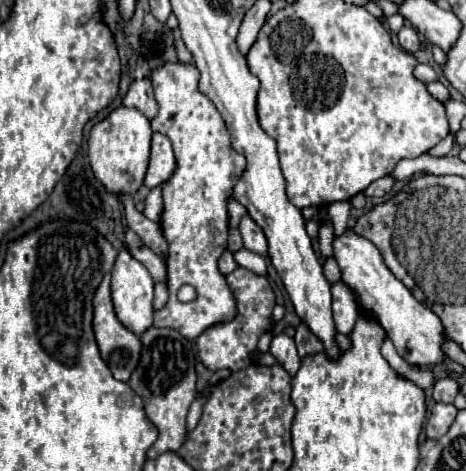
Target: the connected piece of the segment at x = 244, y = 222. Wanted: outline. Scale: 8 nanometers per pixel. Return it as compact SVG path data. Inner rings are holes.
M249 215L241 217L239 231L241 231L241 237L243 237L243 245L249 251L259 253L259 255L267 255L267 239L265 239L261 227Z

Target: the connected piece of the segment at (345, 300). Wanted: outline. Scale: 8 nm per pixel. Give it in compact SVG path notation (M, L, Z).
M343 281L335 283L331 287L331 293L333 293L335 327L339 333L349 335L357 323L357 317L359 317L359 307L355 303L355 297L353 297L349 285L345 285Z

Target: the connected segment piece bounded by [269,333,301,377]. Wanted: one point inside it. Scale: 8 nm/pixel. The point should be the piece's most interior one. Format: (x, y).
(283, 349)

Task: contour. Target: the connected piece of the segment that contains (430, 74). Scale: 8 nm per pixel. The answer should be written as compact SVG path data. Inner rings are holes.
M417 65L415 71L413 71L413 75L415 75L419 81L423 81L423 83L437 81L437 73L435 73L433 67L429 67L429 65Z

